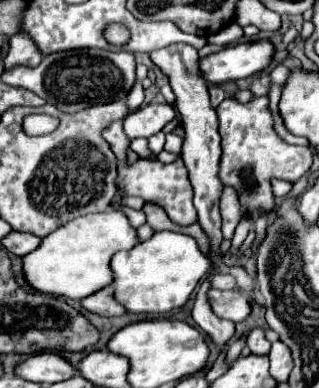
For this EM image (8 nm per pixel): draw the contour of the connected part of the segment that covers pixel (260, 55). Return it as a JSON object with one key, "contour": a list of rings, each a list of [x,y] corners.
{"contour":[[[267,39],[225,47],[199,59],[199,73],[209,83],[225,83],[259,73],[271,63],[273,45]]]}

